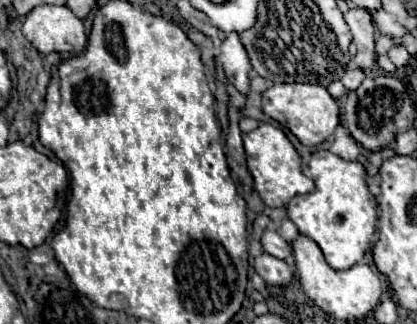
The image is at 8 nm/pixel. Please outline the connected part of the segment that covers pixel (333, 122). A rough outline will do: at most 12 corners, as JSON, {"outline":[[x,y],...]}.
{"outline":[[281,83],[263,111],[303,145],[339,125],[337,101],[321,85]]}

